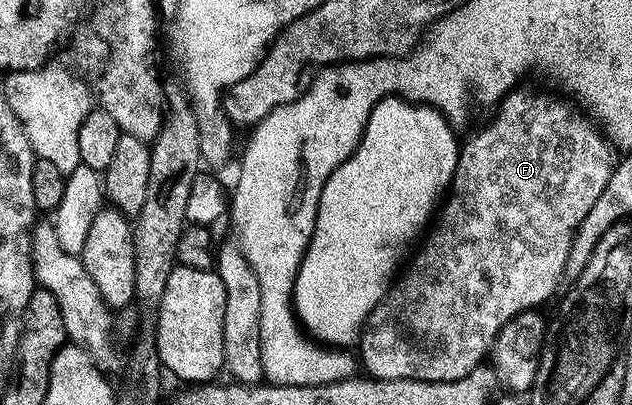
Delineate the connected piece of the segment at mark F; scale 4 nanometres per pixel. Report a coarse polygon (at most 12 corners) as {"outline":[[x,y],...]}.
{"outline":[[519,87],[357,342],[456,381],[543,307],[613,168]]}

